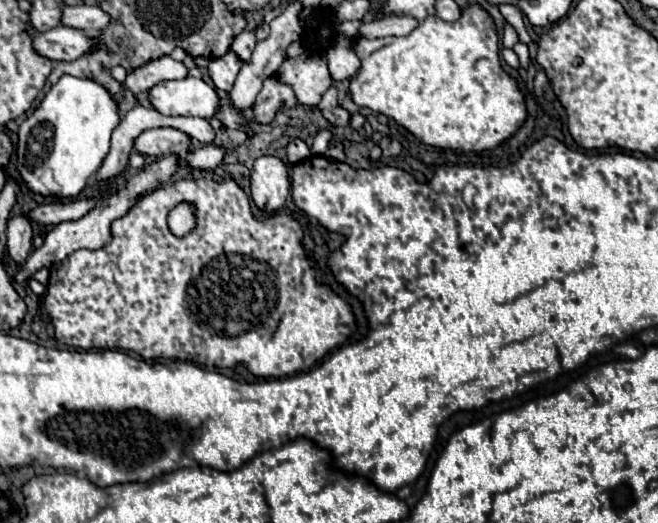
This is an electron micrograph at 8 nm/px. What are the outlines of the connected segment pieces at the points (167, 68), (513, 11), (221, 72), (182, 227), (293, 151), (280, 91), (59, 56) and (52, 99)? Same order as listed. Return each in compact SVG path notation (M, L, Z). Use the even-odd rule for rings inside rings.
M161 56L153 62L147 62L145 66L131 70L127 74L125 86L133 94L141 94L163 80L179 80L179 78L185 78L188 73L189 68L183 62L175 62L171 56Z
M499 4L499 12L503 14L503 18L517 30L517 34L519 34L519 41L523 42L523 44L529 44L529 40L531 40L531 36L529 36L529 32L527 32L527 28L525 28L525 22L523 22L523 12L515 6L515 4Z
M229 50L227 54L223 54L219 58L213 58L209 62L207 70L209 70L209 76L211 76L215 88L229 92L233 88L233 82L237 78L241 66L243 66L243 60L233 50Z
M181 204L177 208L171 210L169 214L169 228L175 236L183 236L189 230L193 230L195 226L195 218L193 218L193 206L189 204Z
M293 140L293 142L287 146L287 158L289 158L293 164L297 164L297 162L309 158L309 156L311 156L311 150L309 150L309 146L307 146L303 140Z
M271 76L263 82L263 88L253 106L253 122L271 124L275 114L291 110L297 106L297 96L291 86L283 84L277 76Z
M57 26L33 36L33 50L49 60L77 60L95 46L95 40L79 30Z
M61 76L61 80L51 86L51 90L45 94L39 108L29 116L27 122L19 128L19 150L17 150L17 168L25 184L33 192L57 194L63 198L75 198L85 188L89 176L101 166L105 156L109 154L109 142L111 134L119 124L119 106L109 94L109 90L99 84L97 80L89 78L75 78L75 76ZM49 122L53 124L53 150L43 160L43 166L47 174L51 174L51 182L45 186L41 180L41 154L33 150L33 144L29 146L29 136L35 124Z

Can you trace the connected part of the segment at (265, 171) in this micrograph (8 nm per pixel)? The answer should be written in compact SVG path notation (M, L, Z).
M261 156L251 172L251 198L259 208L275 212L283 208L291 190L289 164L277 156Z

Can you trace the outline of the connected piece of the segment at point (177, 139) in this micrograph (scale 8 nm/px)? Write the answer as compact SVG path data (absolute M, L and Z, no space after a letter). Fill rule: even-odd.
M153 128L153 130L145 130L135 140L135 148L141 154L147 154L147 156L153 156L153 158L165 158L165 156L187 152L191 142L193 142L191 136L187 136L181 130Z

